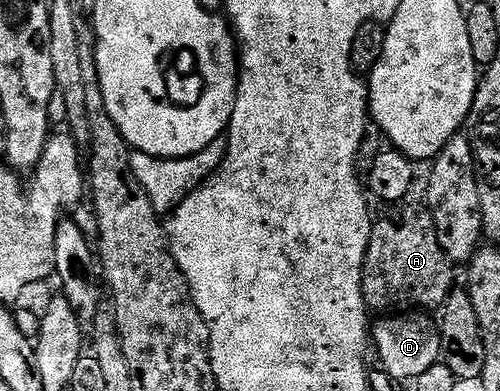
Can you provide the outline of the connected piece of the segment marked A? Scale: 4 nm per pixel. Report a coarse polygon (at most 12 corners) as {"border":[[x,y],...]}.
{"border":[[431,212],[371,229],[363,299],[372,312],[442,308],[456,268]]}

